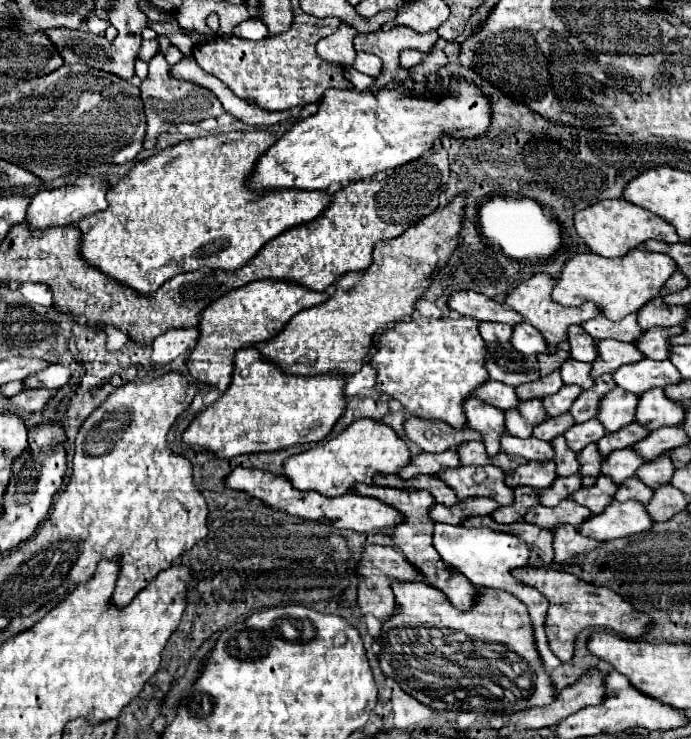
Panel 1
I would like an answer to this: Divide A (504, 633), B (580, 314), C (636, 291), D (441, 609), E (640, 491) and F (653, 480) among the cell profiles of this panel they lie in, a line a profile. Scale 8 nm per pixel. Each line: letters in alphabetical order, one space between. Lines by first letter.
A D
B
C
E
F

